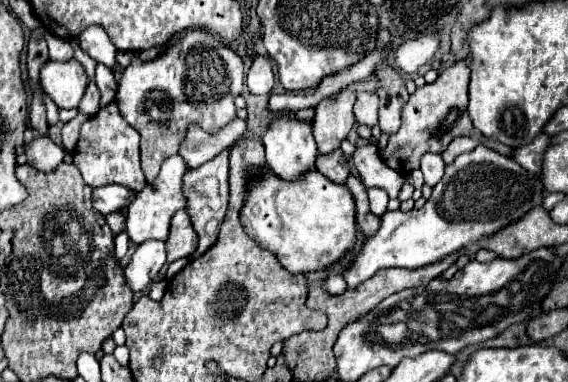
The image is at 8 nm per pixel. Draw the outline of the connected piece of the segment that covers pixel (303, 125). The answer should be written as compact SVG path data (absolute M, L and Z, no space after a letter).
M280 118L274 120L268 128L268 132L262 136L264 148L266 148L266 162L270 170L288 182L300 180L306 172L316 168L316 158L318 158L318 148L312 136L310 122L300 122L296 118Z

